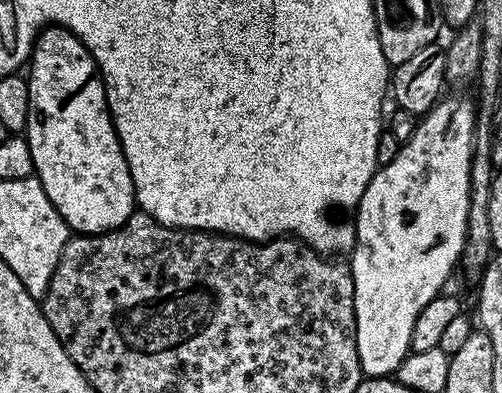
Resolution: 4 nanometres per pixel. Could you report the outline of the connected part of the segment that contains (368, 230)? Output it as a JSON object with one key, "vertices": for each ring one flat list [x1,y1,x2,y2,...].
{"vertices":[[447,98,437,100,436,105,417,123,414,134,407,142,400,145,398,154,394,154,394,162,381,164,370,178,366,190,362,194,362,202,356,211,356,245,350,253,350,271,354,278,354,314,356,315,356,341,358,342,358,362,360,371,365,377,391,377,396,367,401,364,412,347,414,322,418,322,418,314,434,297,445,291,444,283,452,271,457,271,464,254,464,244,468,241,468,211,470,210,470,162,472,160,472,136,460,136,460,110,452,106]]}

